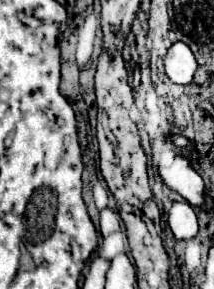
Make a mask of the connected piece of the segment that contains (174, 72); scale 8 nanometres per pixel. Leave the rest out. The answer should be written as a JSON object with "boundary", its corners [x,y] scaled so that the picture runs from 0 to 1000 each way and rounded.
{"boundary":[[[808,149],[771,197],[771,253],[827,294],[883,294],[921,246],[921,211],[864,149]]]}

